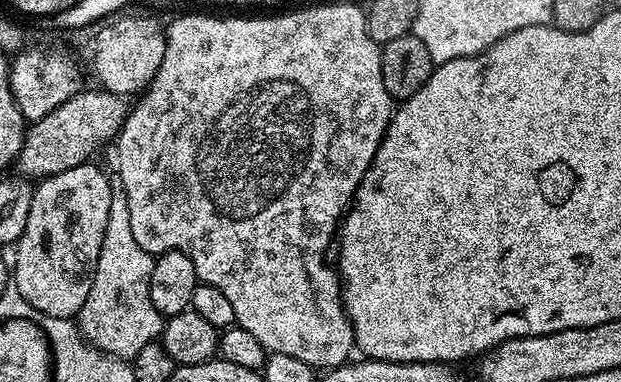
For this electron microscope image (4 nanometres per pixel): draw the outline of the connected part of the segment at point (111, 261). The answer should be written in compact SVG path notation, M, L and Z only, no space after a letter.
M117 176L111 177L104 244L100 248L94 277L90 279L88 300L84 300L76 315L82 337L98 350L132 360L144 344L155 341L161 335L164 316L156 312L152 296L148 296L155 259L155 255L144 252L144 248L136 244L136 236L132 236L132 220L128 220L128 196L124 192L124 184Z

